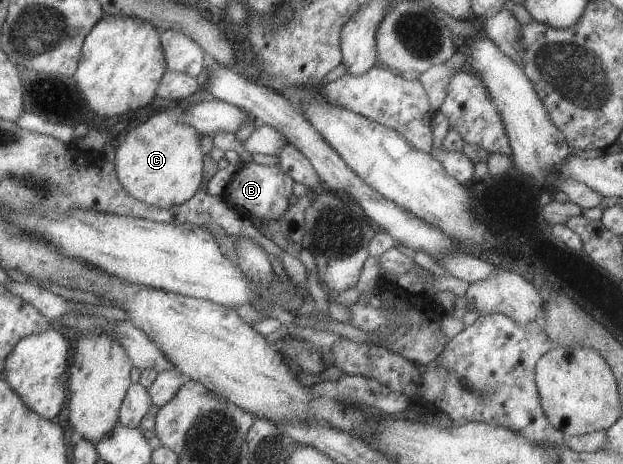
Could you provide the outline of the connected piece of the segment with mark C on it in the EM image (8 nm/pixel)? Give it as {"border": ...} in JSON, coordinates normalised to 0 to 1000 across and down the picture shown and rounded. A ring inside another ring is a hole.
{"border":[[[310,218],[254,239],[230,265],[213,269],[181,338],[186,375],[202,414],[247,448],[276,448],[307,429],[326,390],[324,291],[292,250]]]}

